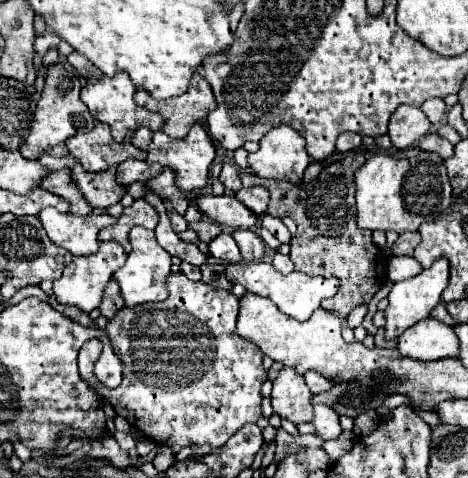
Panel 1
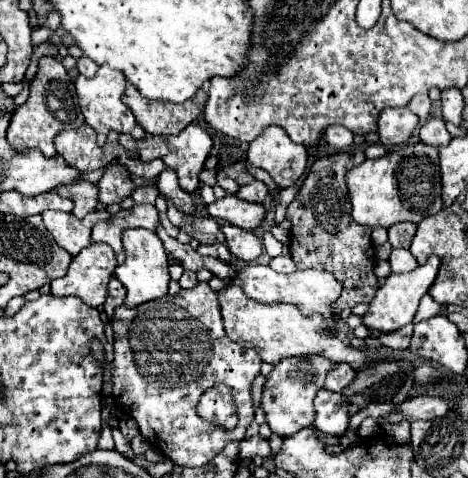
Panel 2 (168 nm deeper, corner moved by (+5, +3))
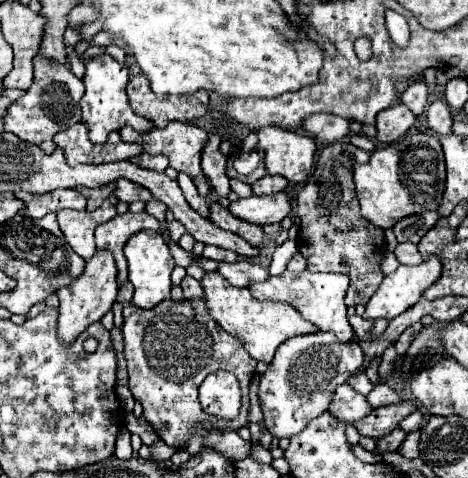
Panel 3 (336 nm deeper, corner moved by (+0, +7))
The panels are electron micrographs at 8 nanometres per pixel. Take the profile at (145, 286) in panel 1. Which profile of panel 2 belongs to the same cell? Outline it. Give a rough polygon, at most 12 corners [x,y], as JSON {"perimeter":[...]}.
{"perimeter":[[123,234],[125,264],[115,276],[125,306],[167,294],[169,258],[157,234]]}

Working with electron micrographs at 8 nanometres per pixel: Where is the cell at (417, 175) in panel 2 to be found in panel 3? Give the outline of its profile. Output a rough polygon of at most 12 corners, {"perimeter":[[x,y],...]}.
{"perimeter":[[406,134],[354,168],[362,216],[384,230],[438,210],[436,134]]}

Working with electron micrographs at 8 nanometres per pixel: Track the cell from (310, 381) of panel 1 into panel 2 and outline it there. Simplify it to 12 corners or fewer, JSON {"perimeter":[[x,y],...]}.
{"perimeter":[[339,364],[327,374],[325,388],[341,392],[355,380],[349,364]]}

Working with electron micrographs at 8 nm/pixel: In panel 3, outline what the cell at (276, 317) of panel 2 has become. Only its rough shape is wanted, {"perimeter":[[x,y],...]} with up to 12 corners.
{"perimeter":[[220,272],[202,280],[212,318],[256,360],[318,330],[294,306],[260,302]]}

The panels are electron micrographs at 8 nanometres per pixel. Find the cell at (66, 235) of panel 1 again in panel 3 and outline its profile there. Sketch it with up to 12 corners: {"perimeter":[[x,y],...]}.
{"perimeter":[[110,200],[94,212],[60,210],[58,224],[72,250],[88,260],[94,230],[116,216]]}

